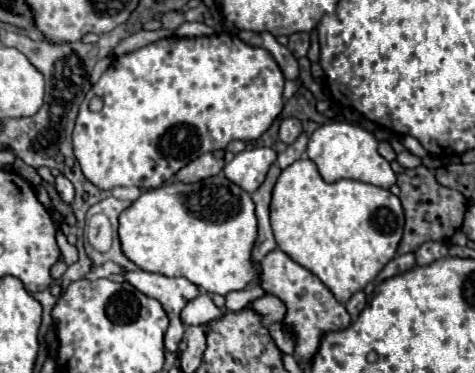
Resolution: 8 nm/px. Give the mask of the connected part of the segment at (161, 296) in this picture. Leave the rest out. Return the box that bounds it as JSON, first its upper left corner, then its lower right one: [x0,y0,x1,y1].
[124,270,200,314]

